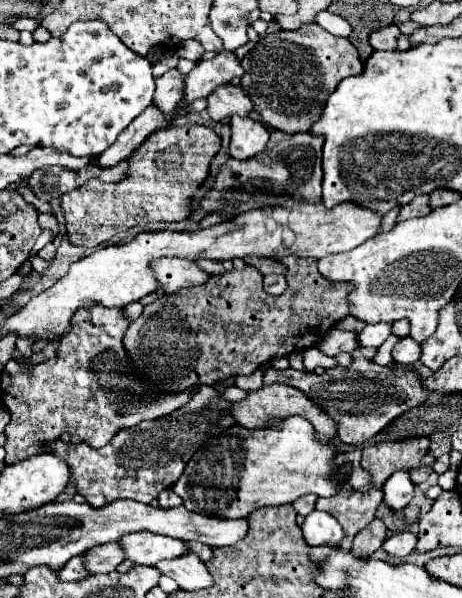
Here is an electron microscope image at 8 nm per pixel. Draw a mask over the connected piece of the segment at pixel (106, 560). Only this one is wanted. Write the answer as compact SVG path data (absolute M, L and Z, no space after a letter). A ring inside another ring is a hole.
M106 543L106 545L98 545L90 551L84 553L84 567L96 575L96 573L110 573L114 571L122 561L126 561L124 557L124 549L120 549L120 543Z

